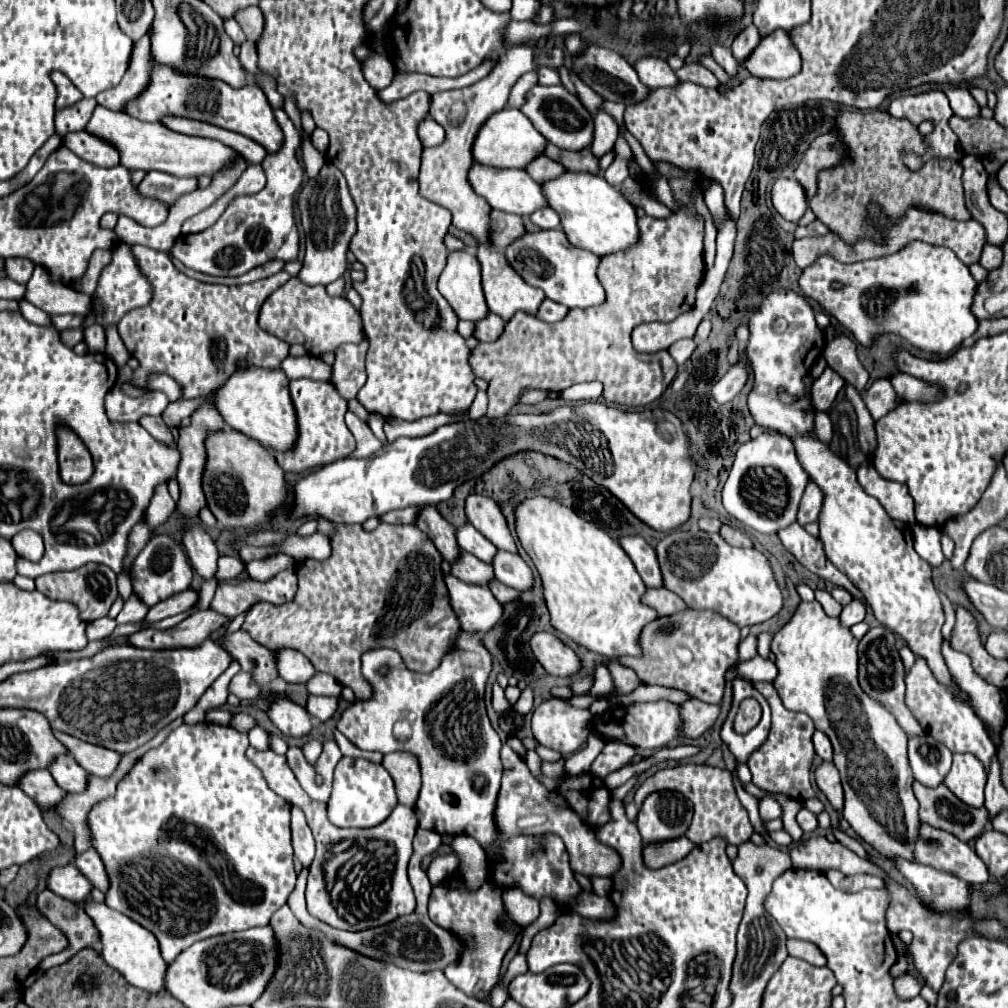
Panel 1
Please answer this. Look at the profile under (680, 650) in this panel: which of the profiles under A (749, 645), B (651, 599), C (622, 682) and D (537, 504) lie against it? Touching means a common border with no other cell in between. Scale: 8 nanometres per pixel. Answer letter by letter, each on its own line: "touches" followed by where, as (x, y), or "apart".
A: touches (737, 651)
B: touches (674, 612)
C: touches (632, 669)
D: touches (637, 640)

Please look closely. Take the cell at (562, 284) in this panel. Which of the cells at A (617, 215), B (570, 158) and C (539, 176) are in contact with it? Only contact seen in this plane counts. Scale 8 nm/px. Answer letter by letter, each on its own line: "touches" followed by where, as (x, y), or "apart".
A: touches (577, 246)
B: apart
C: apart

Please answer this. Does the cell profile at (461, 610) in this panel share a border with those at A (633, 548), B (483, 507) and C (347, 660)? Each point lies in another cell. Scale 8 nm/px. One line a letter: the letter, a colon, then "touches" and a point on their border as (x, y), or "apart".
A: apart
B: apart
C: touches (449, 602)

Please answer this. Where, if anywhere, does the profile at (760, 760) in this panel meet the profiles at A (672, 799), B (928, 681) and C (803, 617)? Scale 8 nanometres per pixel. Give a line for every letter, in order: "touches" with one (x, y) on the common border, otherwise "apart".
A: apart
B: apart
C: touches (790, 710)

